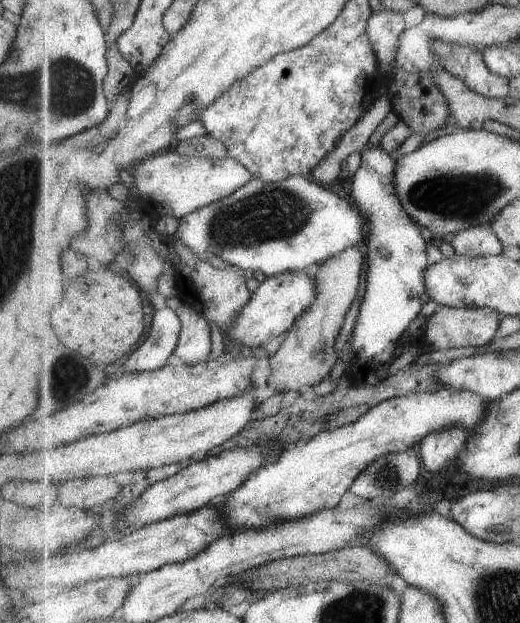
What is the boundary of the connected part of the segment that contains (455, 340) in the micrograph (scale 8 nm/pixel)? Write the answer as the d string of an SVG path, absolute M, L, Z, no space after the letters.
M443 306L431 317L427 331L427 339L433 349L449 349L451 347L481 347L496 341L503 315L490 308L453 308Z

